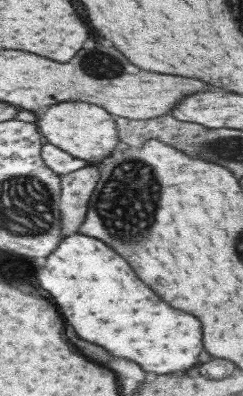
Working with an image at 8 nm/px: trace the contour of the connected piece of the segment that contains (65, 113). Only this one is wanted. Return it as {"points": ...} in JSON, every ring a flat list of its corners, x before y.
{"points":[[78,101,51,106,39,120,39,132,47,138,49,144,55,144,71,156,94,165,111,156,111,152,117,149,120,141,114,115,96,104]]}

